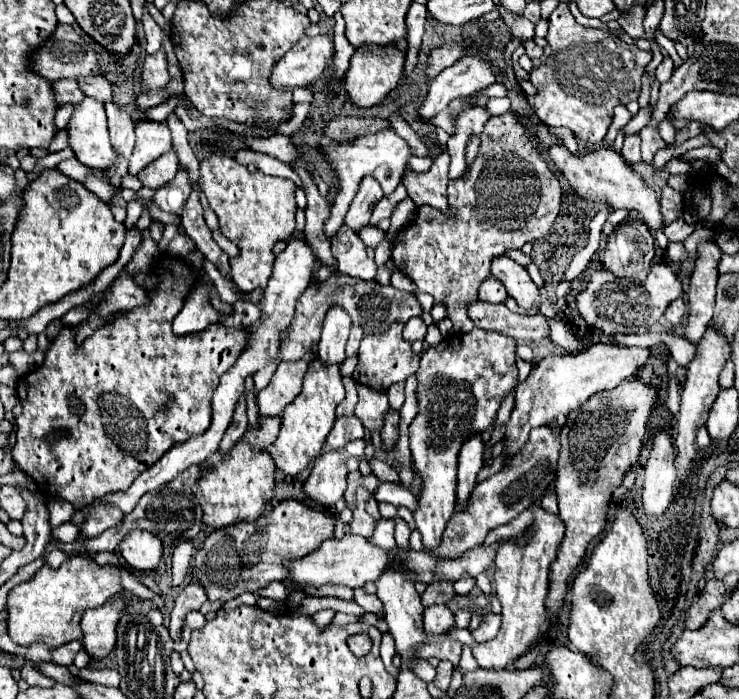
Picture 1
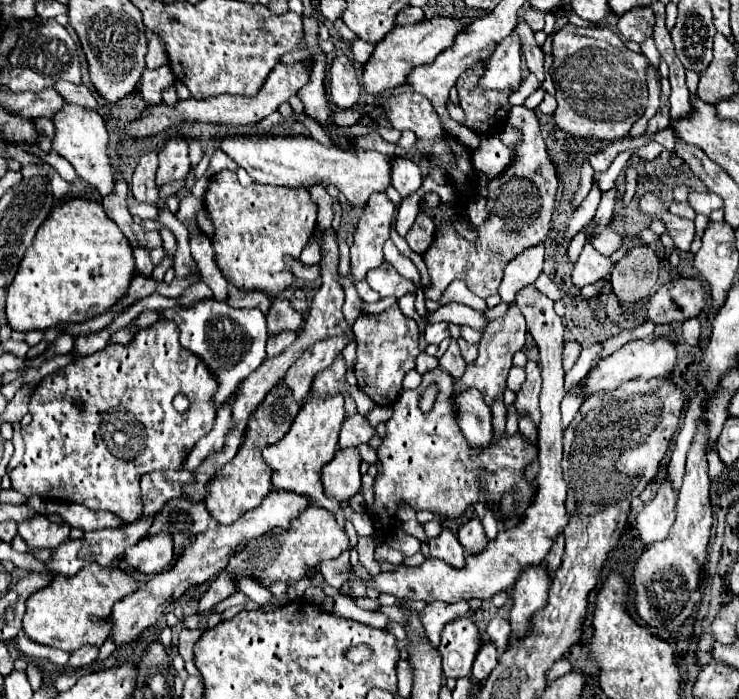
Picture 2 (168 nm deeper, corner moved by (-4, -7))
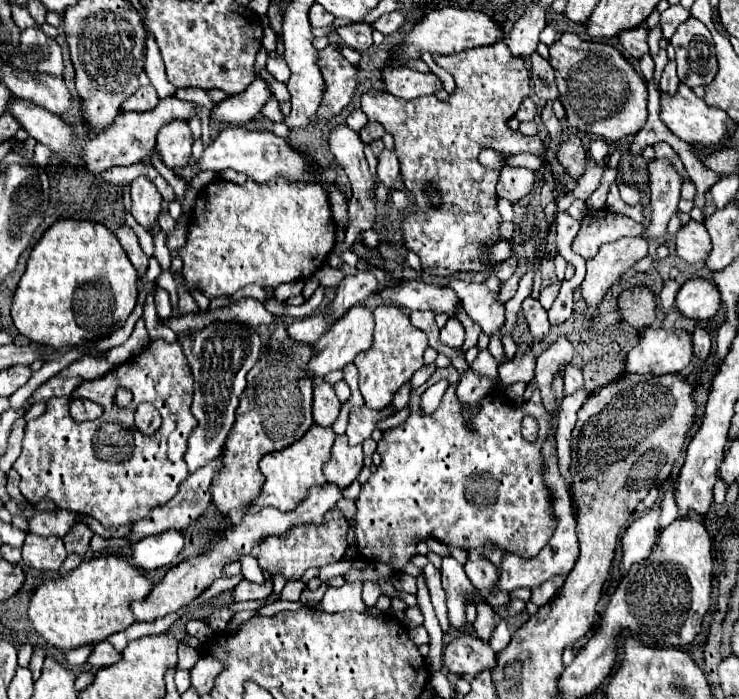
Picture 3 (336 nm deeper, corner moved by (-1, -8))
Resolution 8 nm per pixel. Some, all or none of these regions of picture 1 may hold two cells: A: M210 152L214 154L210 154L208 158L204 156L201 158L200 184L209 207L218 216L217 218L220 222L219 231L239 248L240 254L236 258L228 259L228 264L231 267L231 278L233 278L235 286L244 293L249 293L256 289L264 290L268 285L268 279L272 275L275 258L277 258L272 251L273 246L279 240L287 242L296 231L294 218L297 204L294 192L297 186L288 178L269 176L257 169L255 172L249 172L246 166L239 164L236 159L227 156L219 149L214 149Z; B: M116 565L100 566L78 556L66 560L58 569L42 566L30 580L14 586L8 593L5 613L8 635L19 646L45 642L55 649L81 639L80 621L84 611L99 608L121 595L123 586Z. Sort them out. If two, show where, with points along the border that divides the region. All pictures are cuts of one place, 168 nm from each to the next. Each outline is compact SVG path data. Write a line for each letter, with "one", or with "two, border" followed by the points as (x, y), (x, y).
A: one
B: one

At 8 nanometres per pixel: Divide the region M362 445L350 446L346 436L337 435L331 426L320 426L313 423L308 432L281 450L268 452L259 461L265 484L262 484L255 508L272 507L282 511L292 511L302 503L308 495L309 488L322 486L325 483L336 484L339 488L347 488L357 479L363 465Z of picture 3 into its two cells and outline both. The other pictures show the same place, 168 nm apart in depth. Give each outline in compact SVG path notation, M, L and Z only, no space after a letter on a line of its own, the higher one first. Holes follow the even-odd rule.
M313 423L308 432L305 432L305 435L294 444L263 455L259 466L262 476L265 476L265 484L262 484L261 491L254 500L255 508L272 507L282 511L292 511L308 495L309 488L324 485L326 478L322 467L331 456L335 437L336 434L331 426Z
M337 435L332 445L331 456L322 467L326 483L347 488L357 479L363 465L362 445L350 446L346 436Z

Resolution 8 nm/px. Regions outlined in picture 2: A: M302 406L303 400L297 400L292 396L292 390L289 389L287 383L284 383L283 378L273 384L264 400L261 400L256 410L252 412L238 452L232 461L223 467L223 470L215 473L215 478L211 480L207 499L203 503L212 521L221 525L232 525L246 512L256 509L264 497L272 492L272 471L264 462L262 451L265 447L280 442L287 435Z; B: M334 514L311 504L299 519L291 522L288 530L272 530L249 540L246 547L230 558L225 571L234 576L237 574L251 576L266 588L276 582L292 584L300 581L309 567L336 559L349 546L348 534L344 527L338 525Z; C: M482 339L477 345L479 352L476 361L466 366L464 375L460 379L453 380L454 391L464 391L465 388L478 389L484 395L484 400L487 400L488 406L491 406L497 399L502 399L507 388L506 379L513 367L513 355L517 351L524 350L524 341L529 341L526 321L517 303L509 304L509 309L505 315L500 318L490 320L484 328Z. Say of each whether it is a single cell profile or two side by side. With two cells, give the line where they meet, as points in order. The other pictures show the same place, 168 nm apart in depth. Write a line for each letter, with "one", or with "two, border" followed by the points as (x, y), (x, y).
A: one
B: one
C: one

